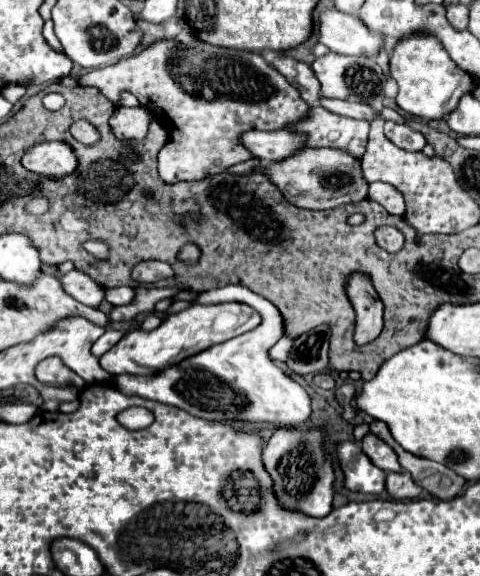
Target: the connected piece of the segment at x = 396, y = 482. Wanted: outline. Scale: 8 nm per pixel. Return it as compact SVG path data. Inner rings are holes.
M388 472L388 476L386 476L386 490L396 500L418 498L418 494L422 492L422 488L414 484L414 480L410 478L408 472Z

